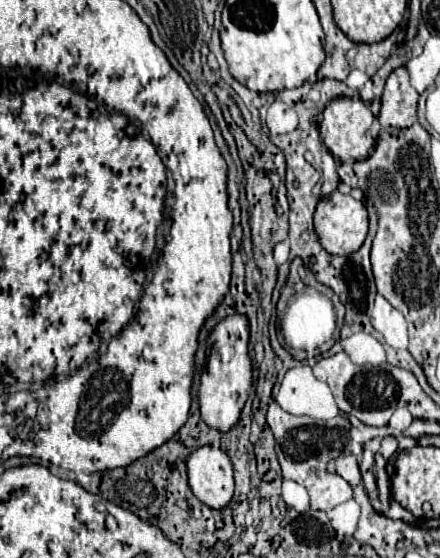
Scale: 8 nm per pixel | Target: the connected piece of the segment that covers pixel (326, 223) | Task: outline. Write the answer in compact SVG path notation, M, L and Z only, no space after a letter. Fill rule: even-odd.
M339 191L323 197L315 211L315 233L319 235L319 241L323 249L331 255L351 255L361 249L365 237L367 237L367 209L361 201L355 201L351 195L343 195Z

